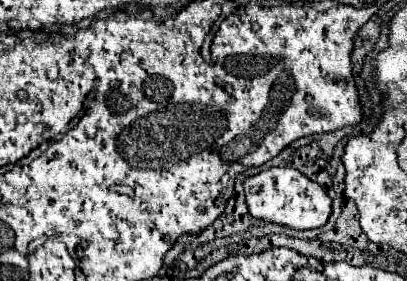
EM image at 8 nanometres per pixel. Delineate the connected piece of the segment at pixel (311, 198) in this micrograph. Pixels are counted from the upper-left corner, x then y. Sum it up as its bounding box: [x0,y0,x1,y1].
[244,168,332,228]

